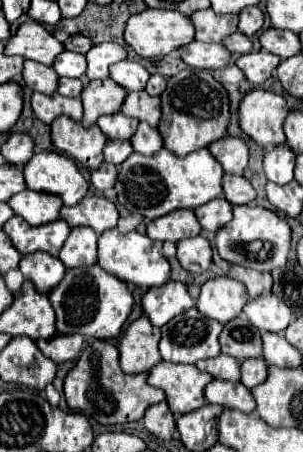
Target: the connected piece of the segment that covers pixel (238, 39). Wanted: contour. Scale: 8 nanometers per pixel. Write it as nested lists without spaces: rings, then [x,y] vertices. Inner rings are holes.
[[[240,31],[228,35],[228,39],[224,39],[222,43],[224,43],[224,47],[226,47],[230,53],[240,53],[240,55],[242,55],[242,53],[248,53],[248,51],[252,49],[252,41],[250,41],[246,35],[242,35]]]

